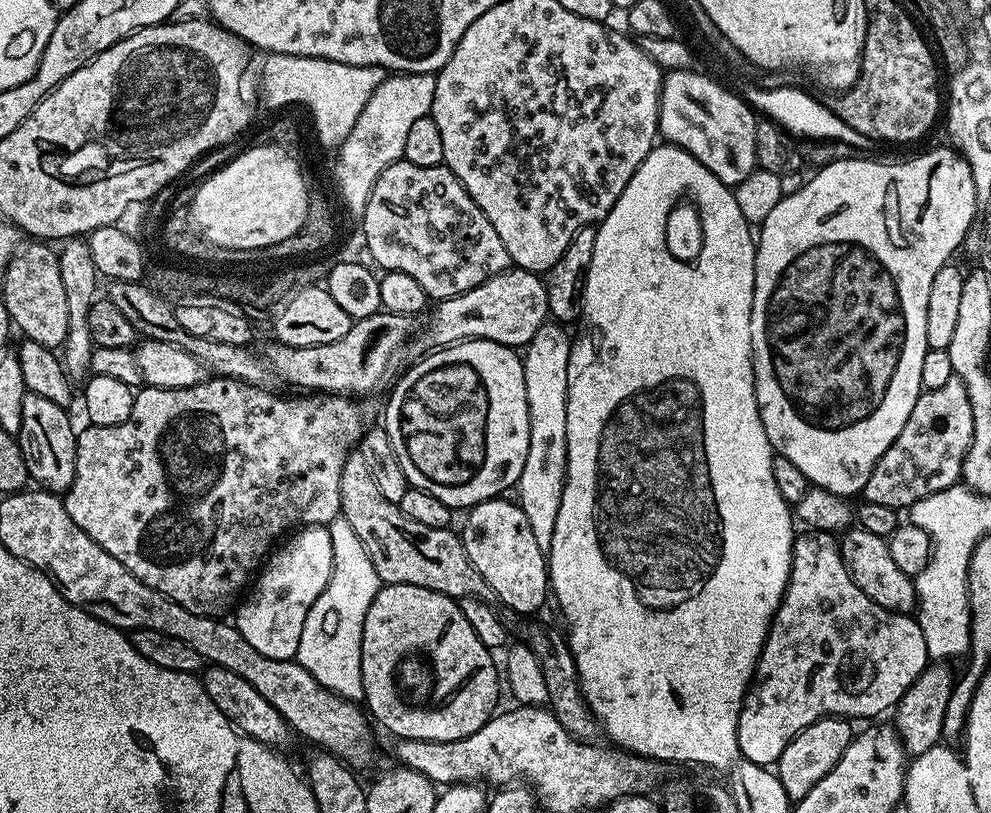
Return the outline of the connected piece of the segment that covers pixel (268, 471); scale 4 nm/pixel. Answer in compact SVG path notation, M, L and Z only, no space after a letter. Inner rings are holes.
M213 375L198 386L186 386L182 390L141 387L134 395L130 418L118 426L84 426L76 438L76 465L74 478L62 499L66 514L106 554L114 554L134 578L146 586L158 590L166 598L178 602L186 610L199 616L223 617L241 603L244 587L253 583L254 577L263 569L270 553L291 533L305 526L328 526L340 516L342 498L342 470L350 453L359 445L366 431L364 412L355 404L355 399L344 394L308 394L305 400L287 400L276 392L267 392L267 387L235 380L232 376Z

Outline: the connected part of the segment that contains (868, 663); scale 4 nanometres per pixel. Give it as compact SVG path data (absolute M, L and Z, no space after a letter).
M815 530L797 535L796 543L792 545L792 573L788 579L788 589L784 591L784 600L780 609L776 611L776 617L772 625L768 627L768 637L764 643L764 649L760 655L760 661L756 664L756 672L752 675L752 682L748 685L748 695L744 697L744 705L738 718L738 746L742 754L752 763L763 766L775 765L776 760L786 750L788 743L792 741L806 726L825 718L857 718L856 716L876 716L879 712L893 709L899 703L902 694L924 672L930 663L930 657L926 650L924 635L919 623L911 615L902 612L892 612L888 608L878 606L854 582L854 578L848 573L844 565L844 553L839 539L831 532L818 532Z

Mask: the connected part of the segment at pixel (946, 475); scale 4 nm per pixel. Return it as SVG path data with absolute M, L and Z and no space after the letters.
M954 378L950 382L946 382L946 386L942 386L938 390L930 390L929 392L921 391L918 402L914 402L914 410L910 410L910 418L906 418L906 426L902 426L902 434L898 434L898 438L894 438L894 442L888 447L886 454L882 454L882 458L878 458L878 462L874 466L874 470L864 486L862 493L863 499L868 499L872 503L869 505L875 506L876 508L891 508L893 510L901 510L900 508L902 508L902 510L908 510L912 504L916 504L919 500L924 500L927 495L936 494L940 490L953 487L961 479L964 471L964 455L968 453L968 447L972 441L972 430L973 418L970 414L970 400L961 380Z

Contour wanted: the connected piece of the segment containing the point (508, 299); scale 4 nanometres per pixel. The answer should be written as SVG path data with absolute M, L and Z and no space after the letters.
M515 266L490 277L474 290L435 301L428 314L424 329L408 344L409 361L415 362L433 350L447 348L462 340L493 340L519 349L528 344L549 317L543 279L537 273Z

